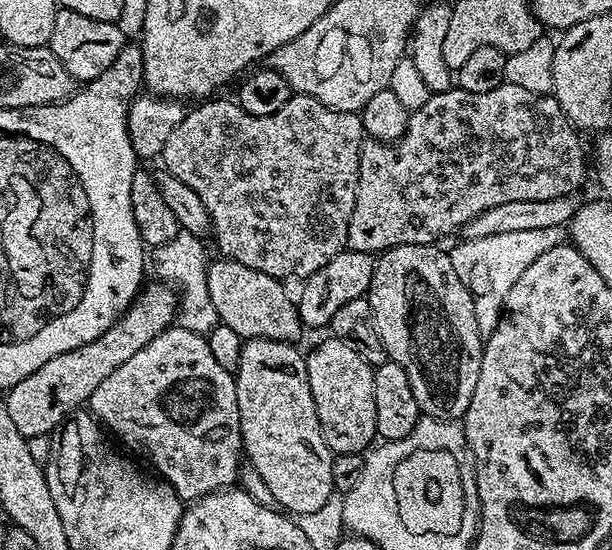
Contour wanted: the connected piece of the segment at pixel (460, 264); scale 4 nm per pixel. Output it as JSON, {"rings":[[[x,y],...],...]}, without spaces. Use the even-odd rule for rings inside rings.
{"rings":[[[524,229],[518,233],[496,233],[494,237],[477,237],[459,241],[449,254],[461,285],[469,289],[473,297],[473,313],[477,313],[477,329],[480,335],[488,337],[497,329],[499,316],[503,314],[503,302],[509,297],[509,289],[517,282],[517,277],[548,251],[553,245],[552,229]]]}

